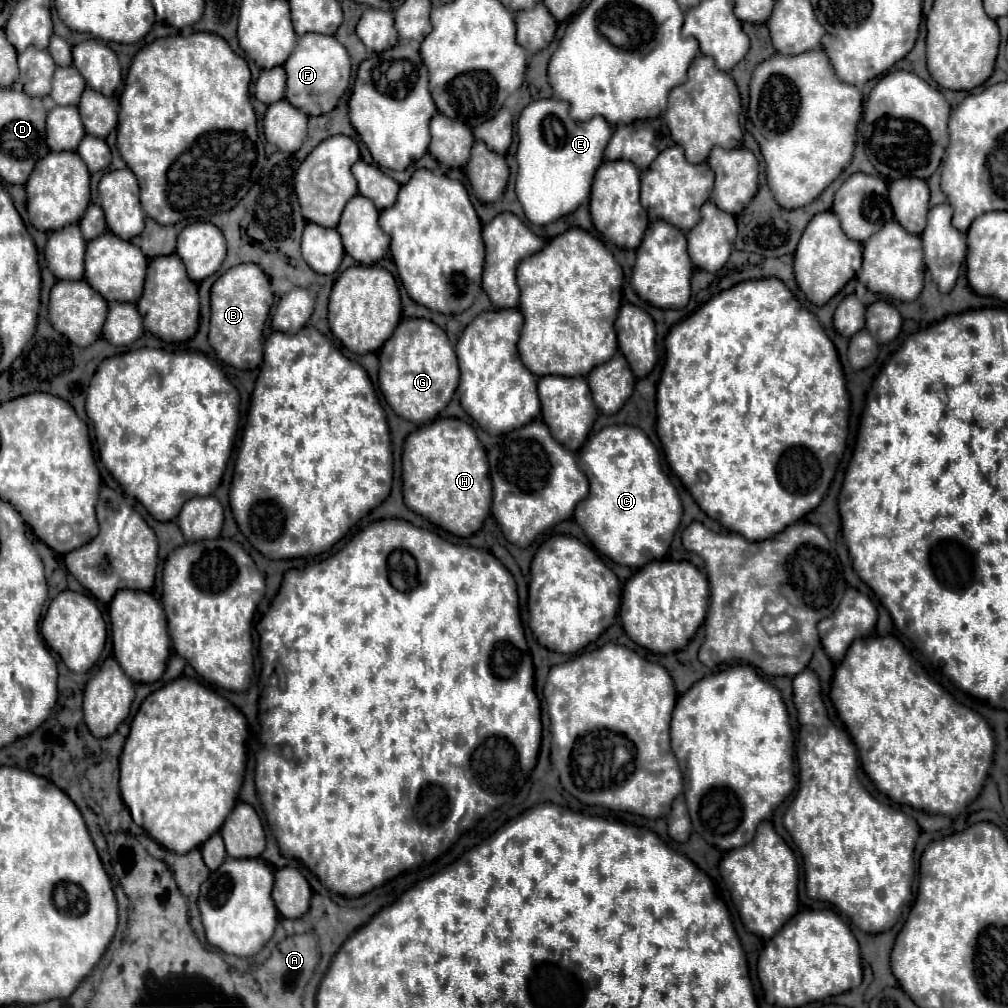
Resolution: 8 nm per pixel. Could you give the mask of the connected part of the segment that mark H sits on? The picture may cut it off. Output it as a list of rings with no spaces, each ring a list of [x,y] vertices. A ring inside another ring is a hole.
[[[439,418],[411,432],[403,444],[403,498],[425,520],[447,532],[469,538],[485,522],[491,508],[491,478],[475,428],[459,418]]]

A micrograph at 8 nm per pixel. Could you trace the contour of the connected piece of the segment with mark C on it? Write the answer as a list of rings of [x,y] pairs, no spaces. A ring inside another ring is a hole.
[[[605,426],[601,432],[589,438],[587,446],[579,450],[579,466],[589,478],[589,496],[579,502],[575,510],[575,522],[581,526],[585,536],[593,542],[595,550],[611,558],[615,564],[629,568],[643,568],[647,562],[663,560],[675,530],[679,528],[683,506],[675,486],[663,474],[659,466],[659,454],[653,442],[637,426]]]

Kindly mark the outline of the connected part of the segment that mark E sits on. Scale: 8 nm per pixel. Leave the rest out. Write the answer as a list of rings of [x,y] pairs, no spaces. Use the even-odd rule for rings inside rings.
[[[543,98],[527,104],[517,122],[517,180],[515,192],[531,224],[551,224],[577,210],[591,192],[597,166],[611,138],[611,124],[601,116],[577,122],[569,116],[569,104],[557,98]]]

